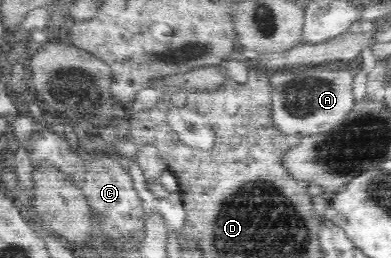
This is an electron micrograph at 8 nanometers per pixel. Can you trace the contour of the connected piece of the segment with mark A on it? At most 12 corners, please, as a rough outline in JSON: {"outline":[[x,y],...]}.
{"outline":[[347,68],[271,73],[273,124],[321,134],[357,103]]}

